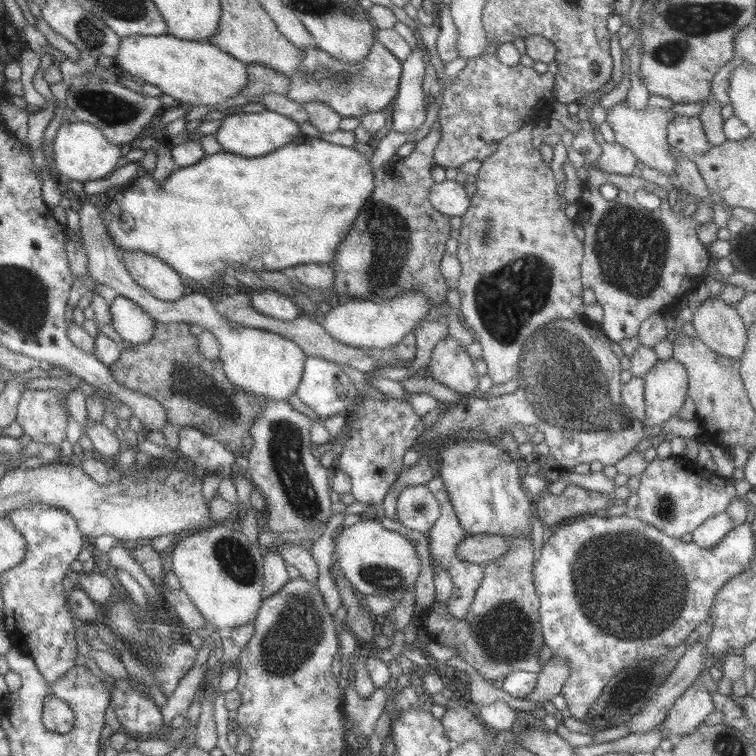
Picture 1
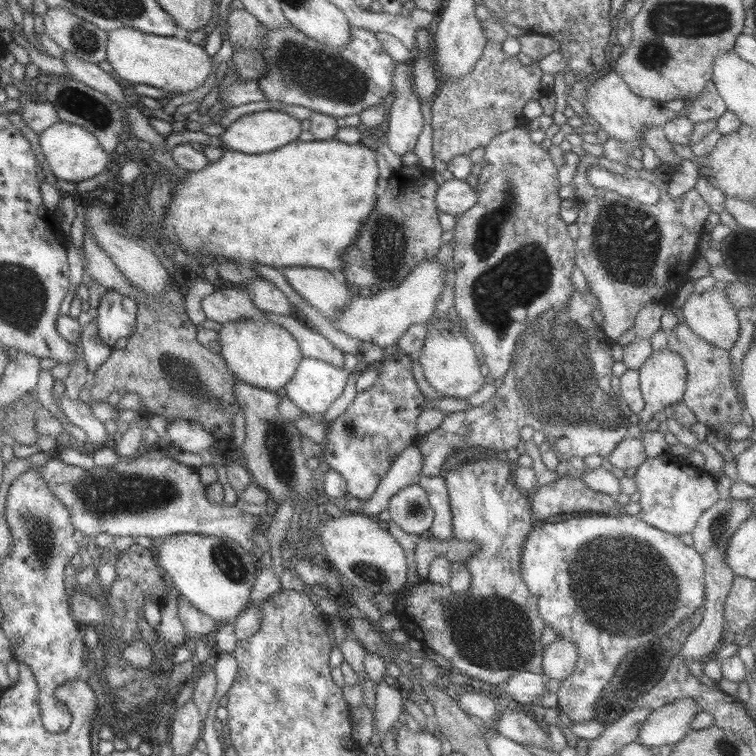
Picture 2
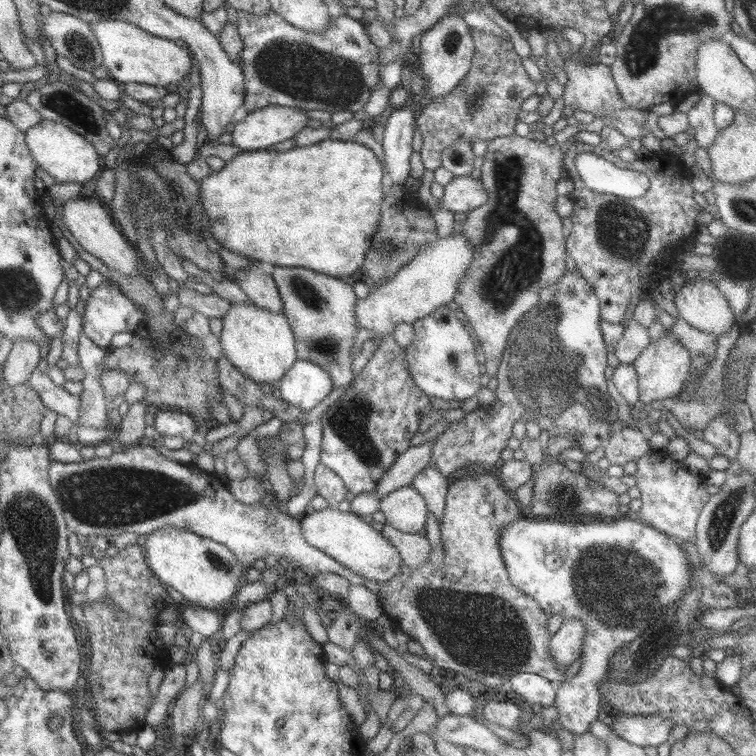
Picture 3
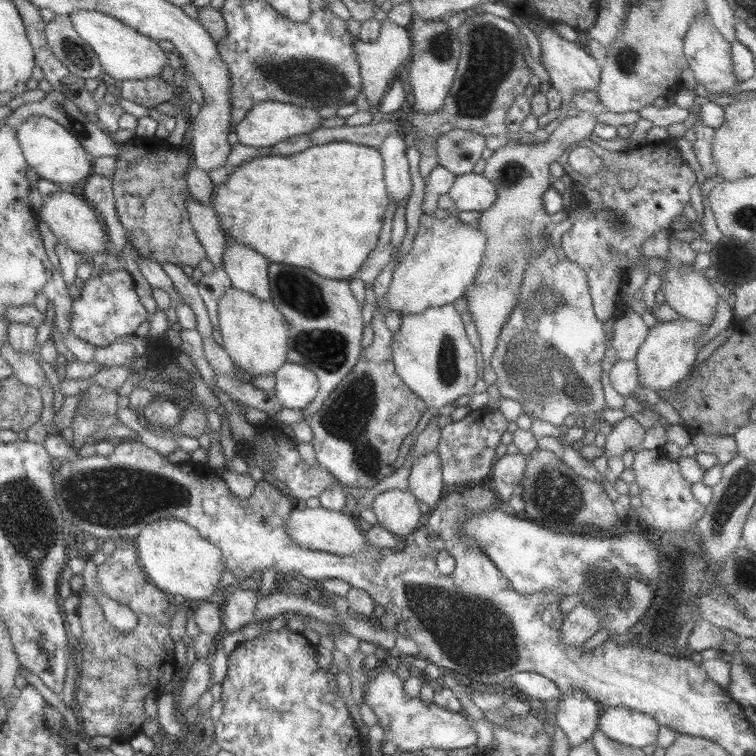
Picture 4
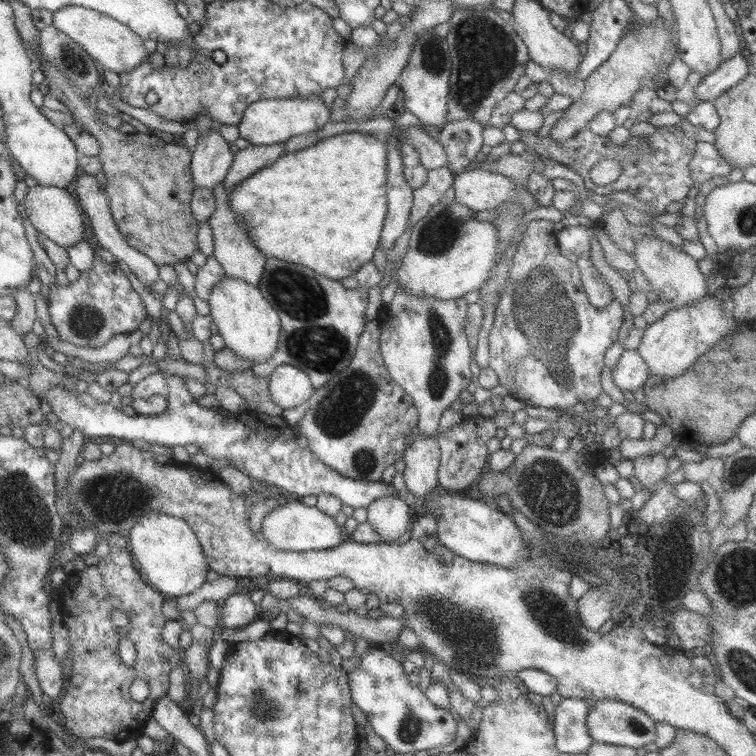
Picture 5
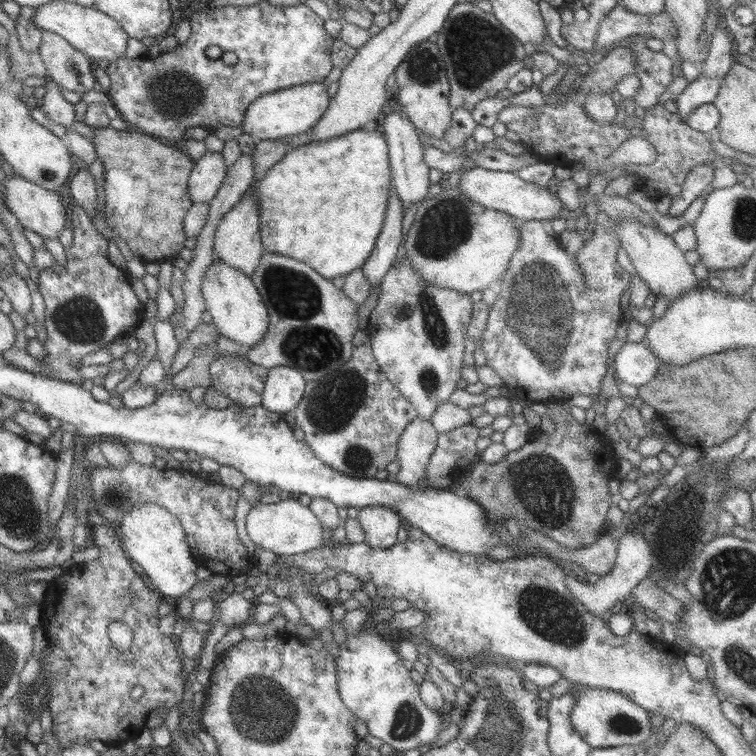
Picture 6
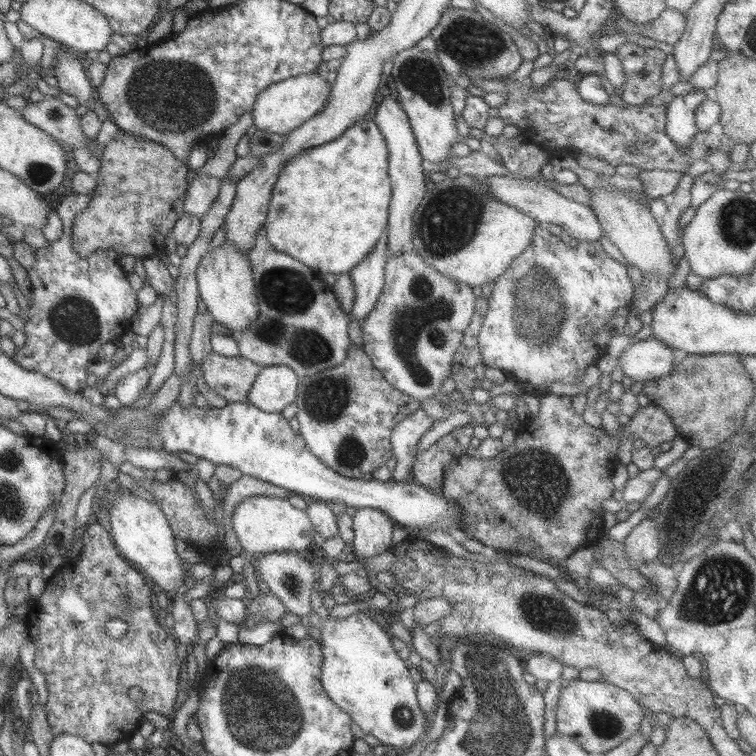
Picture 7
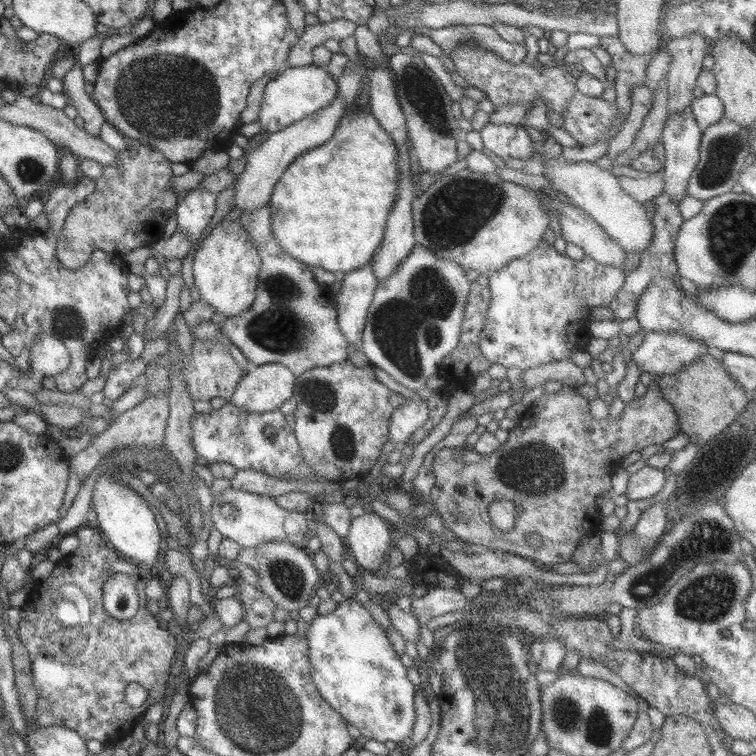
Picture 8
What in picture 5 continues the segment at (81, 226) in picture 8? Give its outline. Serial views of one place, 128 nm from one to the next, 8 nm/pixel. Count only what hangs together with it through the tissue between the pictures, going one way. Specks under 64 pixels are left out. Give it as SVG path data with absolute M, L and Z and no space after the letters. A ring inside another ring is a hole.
M42 58L42 65L42 83L47 84L49 94L66 106L76 124L99 144L97 160L105 177L105 188L102 190L109 198L111 218L129 246L163 270L174 262L189 260L192 252L197 250L197 227L189 208L193 192L191 149L175 142L166 143L152 134L122 134L106 126L97 118L96 108L90 106L85 89L71 84L63 72L51 66L45 58Z

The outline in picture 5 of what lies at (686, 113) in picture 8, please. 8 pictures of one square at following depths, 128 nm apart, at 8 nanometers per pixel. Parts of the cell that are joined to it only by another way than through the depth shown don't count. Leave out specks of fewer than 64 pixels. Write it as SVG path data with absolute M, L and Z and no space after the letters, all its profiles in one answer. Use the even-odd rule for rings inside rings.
M744 49L737 50L731 58L719 64L717 69L705 73L697 86L692 88L693 98L700 102L709 102L721 92L731 88L737 81L750 72L749 57Z

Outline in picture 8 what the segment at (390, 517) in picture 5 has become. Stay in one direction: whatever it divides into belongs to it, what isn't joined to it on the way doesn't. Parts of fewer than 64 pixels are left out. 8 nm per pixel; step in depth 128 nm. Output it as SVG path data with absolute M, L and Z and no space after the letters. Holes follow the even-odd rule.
M368 509L361 516L352 517L345 544L360 571L383 573L393 533L388 522Z

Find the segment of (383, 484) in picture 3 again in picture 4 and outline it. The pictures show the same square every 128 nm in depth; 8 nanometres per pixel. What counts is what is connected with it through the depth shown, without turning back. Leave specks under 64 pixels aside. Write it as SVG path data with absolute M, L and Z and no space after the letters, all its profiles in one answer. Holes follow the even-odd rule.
M451 303L429 307L421 313L403 315L399 330L390 337L390 352L394 374L434 415L413 440L410 454L414 462L437 446L440 435L435 423L438 410L452 404L460 396L473 393L472 387L476 381L475 352L465 337L461 318Z

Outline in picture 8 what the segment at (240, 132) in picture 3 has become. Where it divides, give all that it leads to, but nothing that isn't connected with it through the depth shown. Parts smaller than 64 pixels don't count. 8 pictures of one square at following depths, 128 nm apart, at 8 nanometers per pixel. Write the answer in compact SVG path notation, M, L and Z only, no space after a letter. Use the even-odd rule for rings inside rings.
M313 64L287 67L264 84L257 120L262 131L273 133L329 106L335 96L337 83L333 81L325 67Z

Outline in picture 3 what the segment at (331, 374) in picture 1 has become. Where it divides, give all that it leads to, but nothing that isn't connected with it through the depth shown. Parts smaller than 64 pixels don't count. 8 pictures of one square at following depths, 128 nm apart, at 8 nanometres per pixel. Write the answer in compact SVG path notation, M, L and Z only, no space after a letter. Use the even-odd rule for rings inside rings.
M305 359L293 362L275 387L281 401L301 411L311 410L333 390L327 374Z

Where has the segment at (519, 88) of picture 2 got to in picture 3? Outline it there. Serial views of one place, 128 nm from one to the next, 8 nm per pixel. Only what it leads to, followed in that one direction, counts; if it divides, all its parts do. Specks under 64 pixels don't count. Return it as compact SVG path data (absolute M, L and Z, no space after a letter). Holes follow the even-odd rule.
M472 28L469 34L475 46L469 71L455 88L439 98L431 99L415 117L415 145L420 147L419 156L424 170L434 171L439 167L441 150L455 139L463 139L471 144L473 141L512 136L521 103L536 89L536 83L527 76L509 39L504 40L493 33Z

